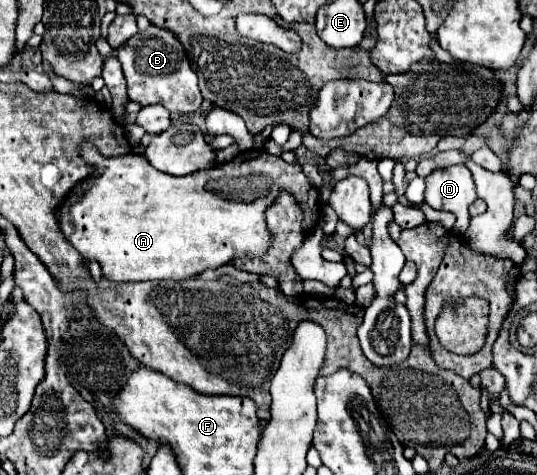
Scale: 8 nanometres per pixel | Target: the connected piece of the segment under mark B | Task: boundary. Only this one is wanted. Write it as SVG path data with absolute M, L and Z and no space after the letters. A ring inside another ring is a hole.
M150 25L146 31L136 33L130 37L118 51L118 61L122 63L124 77L128 81L128 97L130 101L146 105L162 105L168 111L178 111L190 115L200 109L202 95L198 89L198 79L190 69L190 61L178 39L168 31Z

